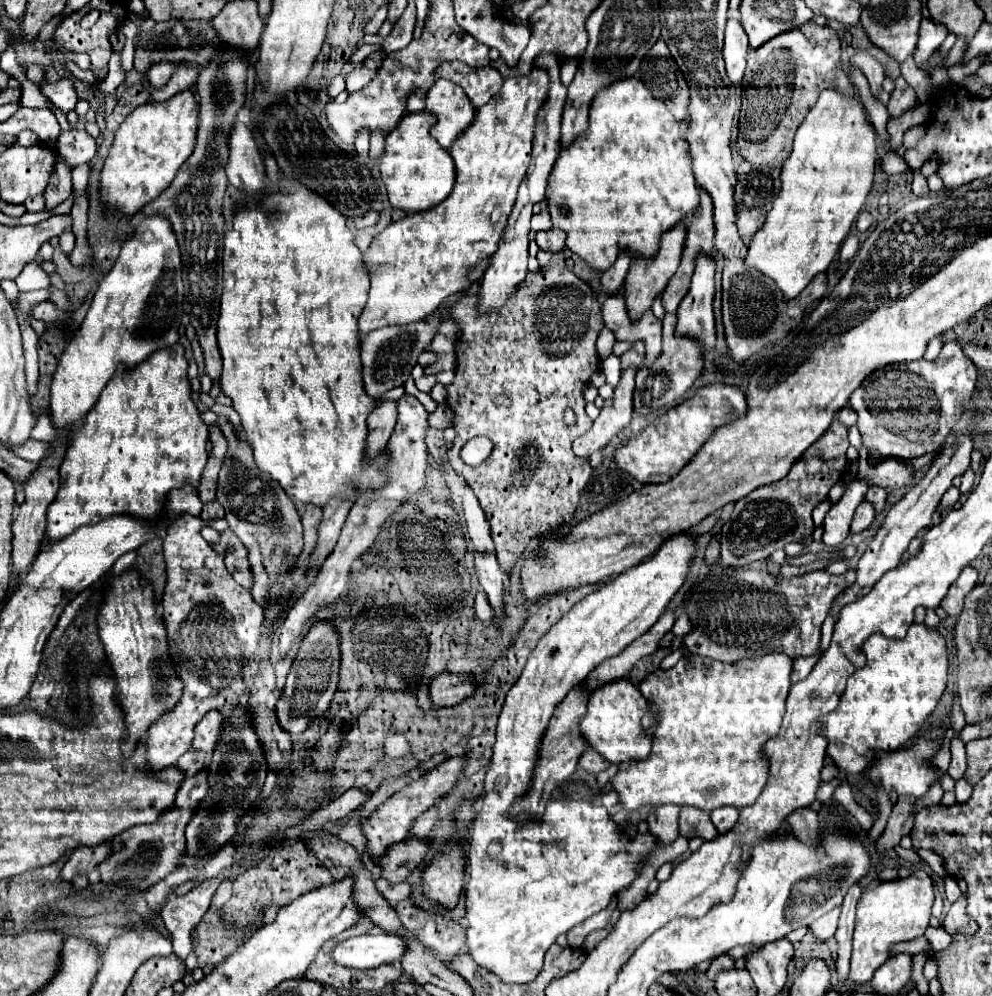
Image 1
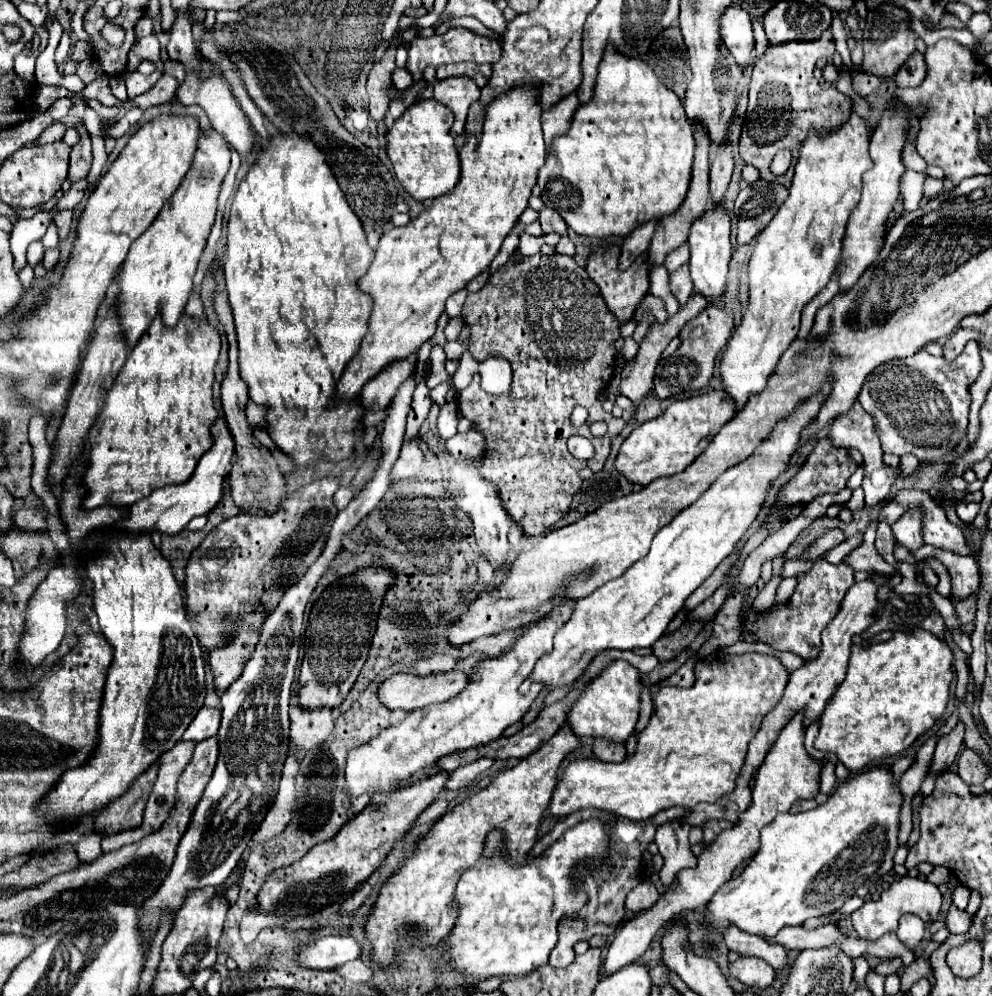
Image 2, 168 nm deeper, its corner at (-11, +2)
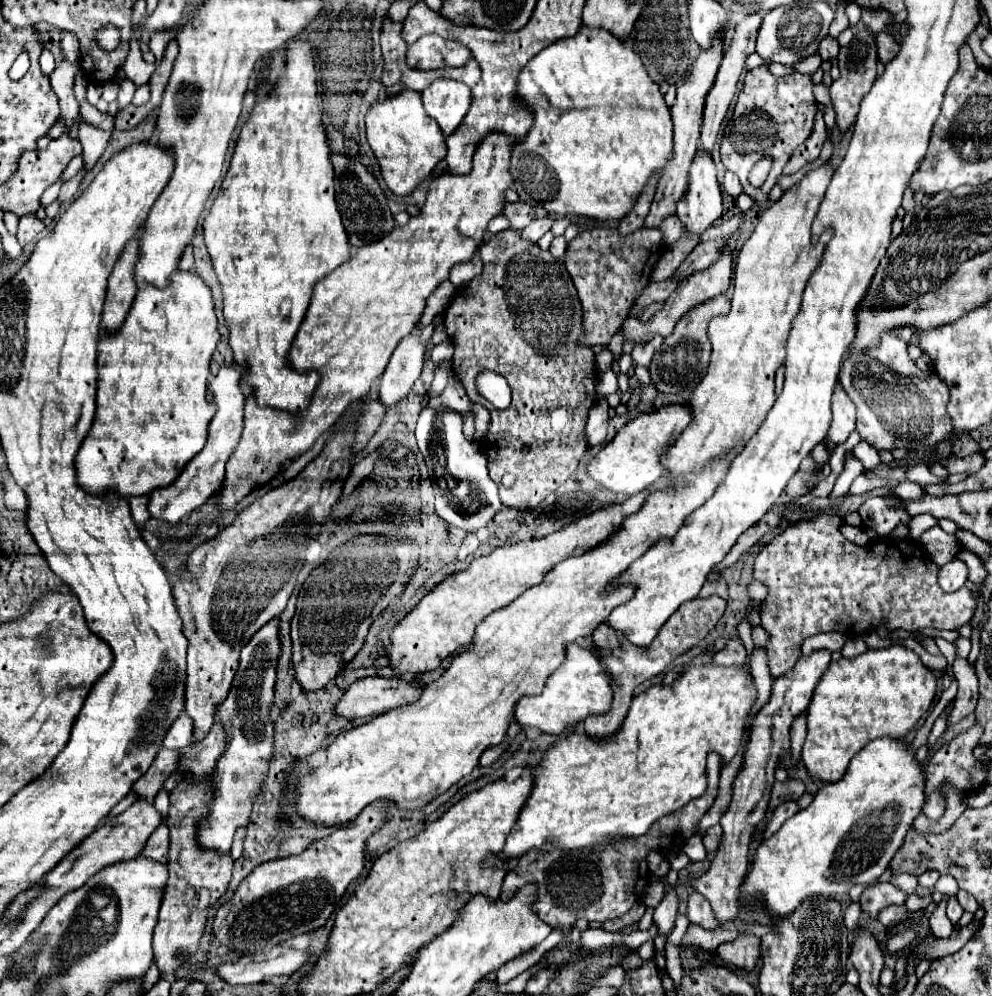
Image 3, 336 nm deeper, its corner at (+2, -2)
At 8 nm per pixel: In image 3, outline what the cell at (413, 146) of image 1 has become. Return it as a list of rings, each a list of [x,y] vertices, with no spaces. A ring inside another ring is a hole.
[[[399,90],[397,94],[375,102],[365,114],[367,124],[367,142],[379,160],[381,176],[387,182],[389,190],[397,196],[407,196],[415,186],[427,178],[433,168],[445,158],[447,146],[445,136],[439,132],[439,126],[431,116],[427,116],[421,94],[415,90]]]

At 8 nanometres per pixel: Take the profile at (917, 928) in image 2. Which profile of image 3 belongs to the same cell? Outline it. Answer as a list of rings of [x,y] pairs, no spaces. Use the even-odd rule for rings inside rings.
[[[887,906],[879,912],[879,922],[891,930],[897,922],[903,922],[907,920],[907,908],[905,906]]]

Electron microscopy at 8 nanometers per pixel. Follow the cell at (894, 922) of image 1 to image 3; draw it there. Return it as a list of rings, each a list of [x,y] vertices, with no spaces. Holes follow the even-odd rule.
[[[875,884],[861,894],[861,910],[871,918],[877,918],[879,910],[891,904],[905,904],[907,894],[891,884]]]

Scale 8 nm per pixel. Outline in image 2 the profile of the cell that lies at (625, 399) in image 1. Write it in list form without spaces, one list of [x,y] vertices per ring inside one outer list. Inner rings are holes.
[[[694,294],[694,296],[690,296],[688,304],[686,304],[686,306],[682,306],[682,308],[678,310],[678,314],[676,314],[676,316],[668,318],[668,322],[666,322],[666,324],[652,324],[650,332],[646,334],[646,338],[644,338],[644,340],[642,340],[642,344],[640,344],[640,350],[638,350],[636,358],[632,358],[632,360],[626,364],[626,368],[622,370],[620,392],[622,392],[628,400],[632,400],[634,410],[638,410],[640,402],[644,402],[644,400],[646,400],[646,396],[648,396],[648,392],[650,392],[650,388],[652,388],[654,370],[656,370],[656,364],[658,364],[658,360],[660,360],[662,350],[670,344],[670,340],[672,340],[674,336],[678,336],[678,332],[682,330],[682,326],[684,326],[688,320],[692,320],[698,312],[702,312],[704,308],[706,308],[706,300],[704,300],[702,296],[698,296],[698,294]]]

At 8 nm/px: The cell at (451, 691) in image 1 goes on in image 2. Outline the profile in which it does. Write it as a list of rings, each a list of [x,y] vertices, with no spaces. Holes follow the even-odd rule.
[[[450,670],[432,676],[410,676],[394,674],[380,688],[380,702],[390,710],[418,710],[428,704],[440,704],[460,694],[468,686],[468,676],[462,670]]]

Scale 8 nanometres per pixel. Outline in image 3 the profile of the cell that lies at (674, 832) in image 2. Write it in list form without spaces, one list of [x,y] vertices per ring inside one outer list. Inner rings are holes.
[[[669,888],[669,894],[655,908],[655,914],[653,914],[653,922],[659,926],[659,934],[663,934],[663,936],[669,936],[671,934],[671,930],[675,926],[677,910],[679,910],[679,898],[677,898],[675,890]]]

